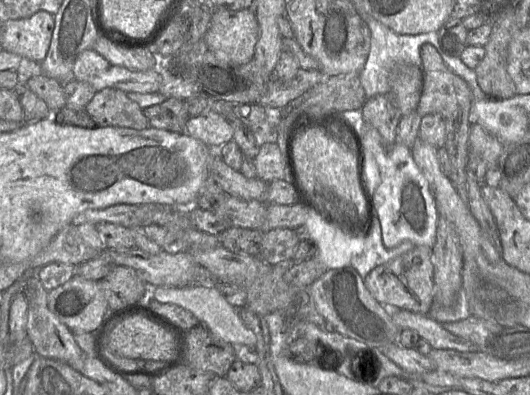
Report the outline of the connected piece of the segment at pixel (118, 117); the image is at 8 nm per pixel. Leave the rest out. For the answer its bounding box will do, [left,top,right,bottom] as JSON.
[85,88,150,130]

